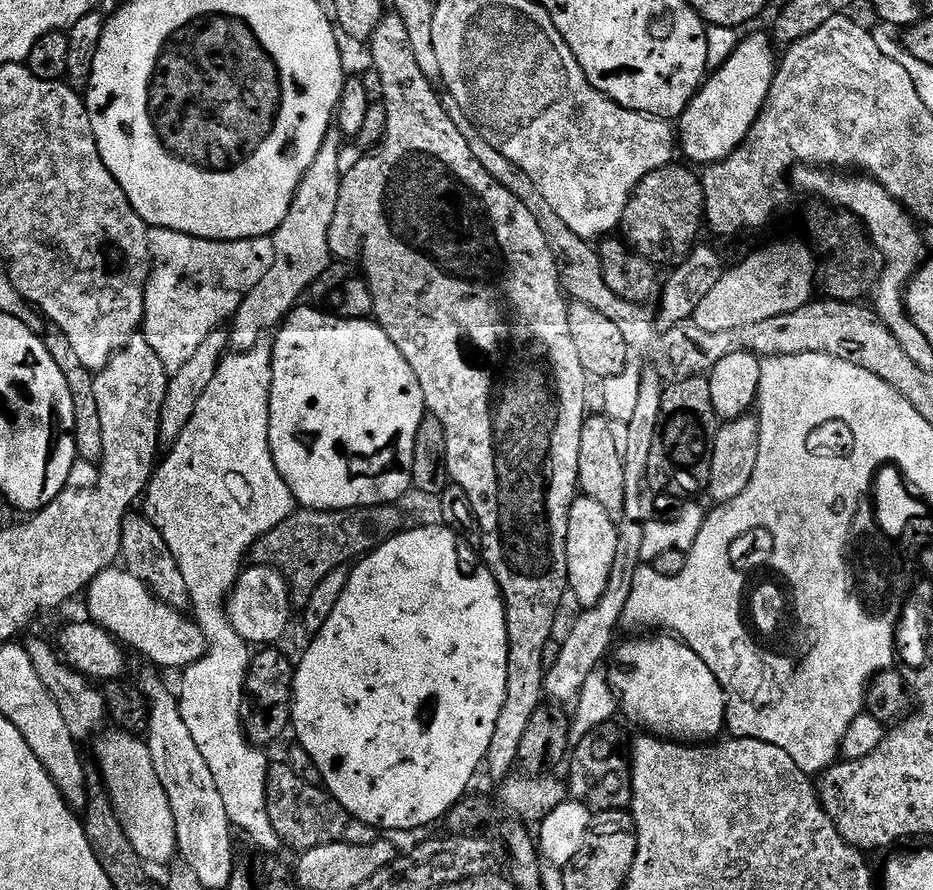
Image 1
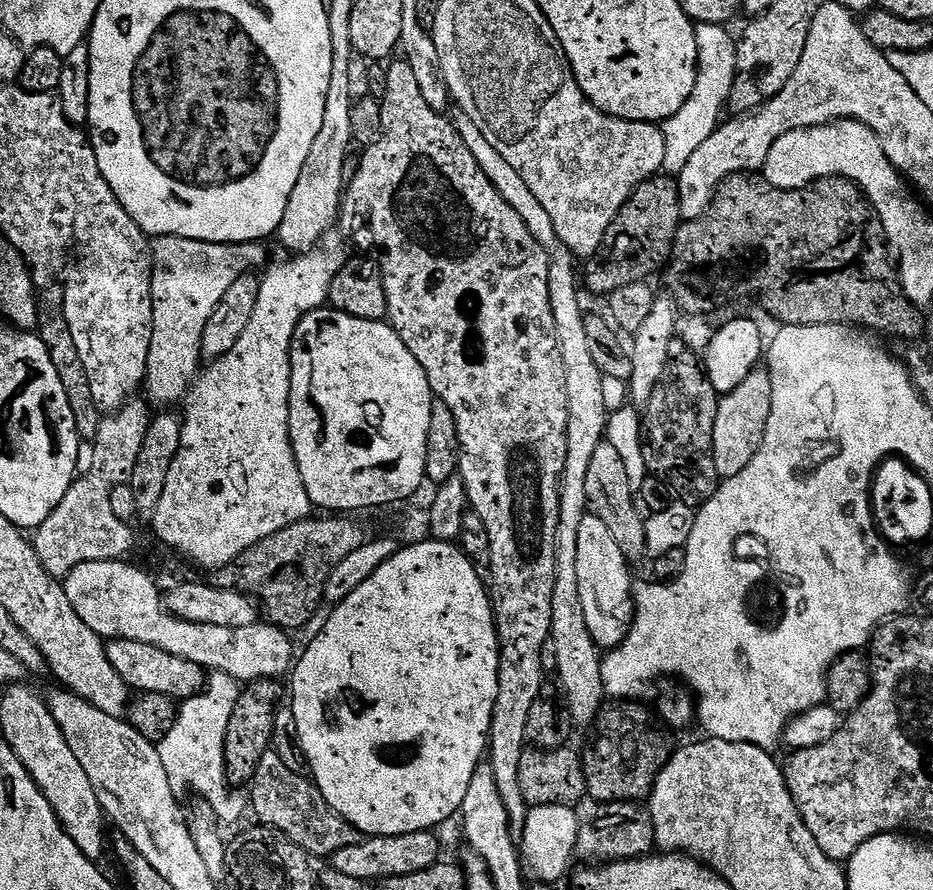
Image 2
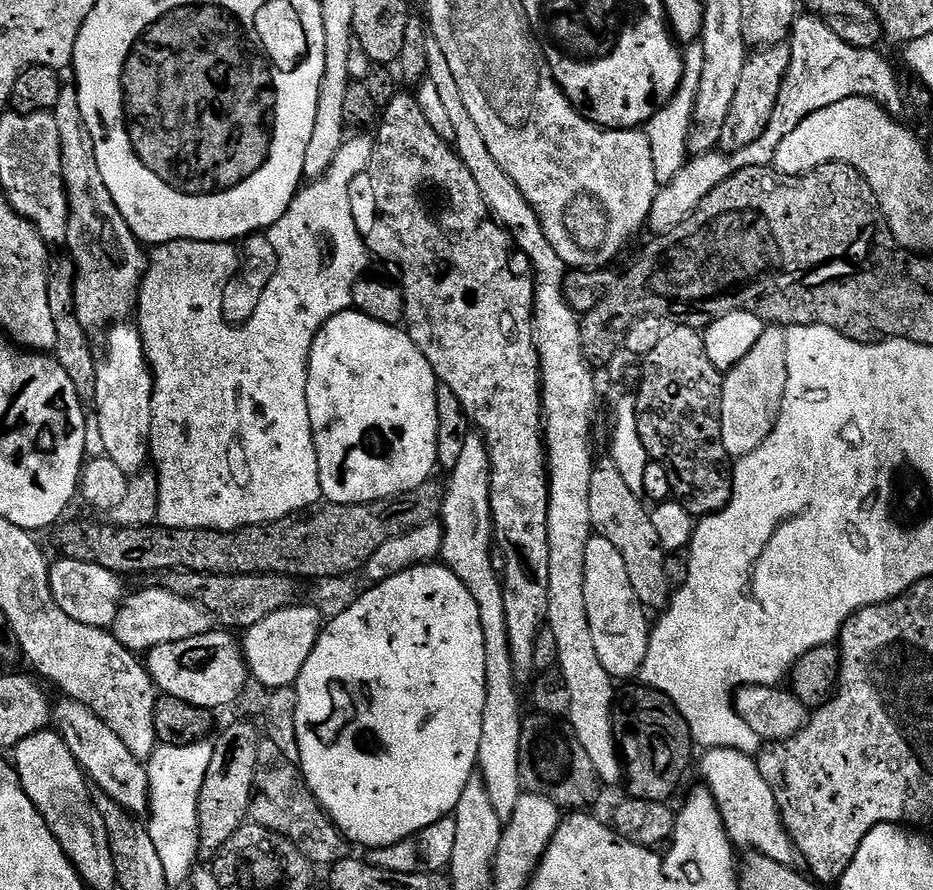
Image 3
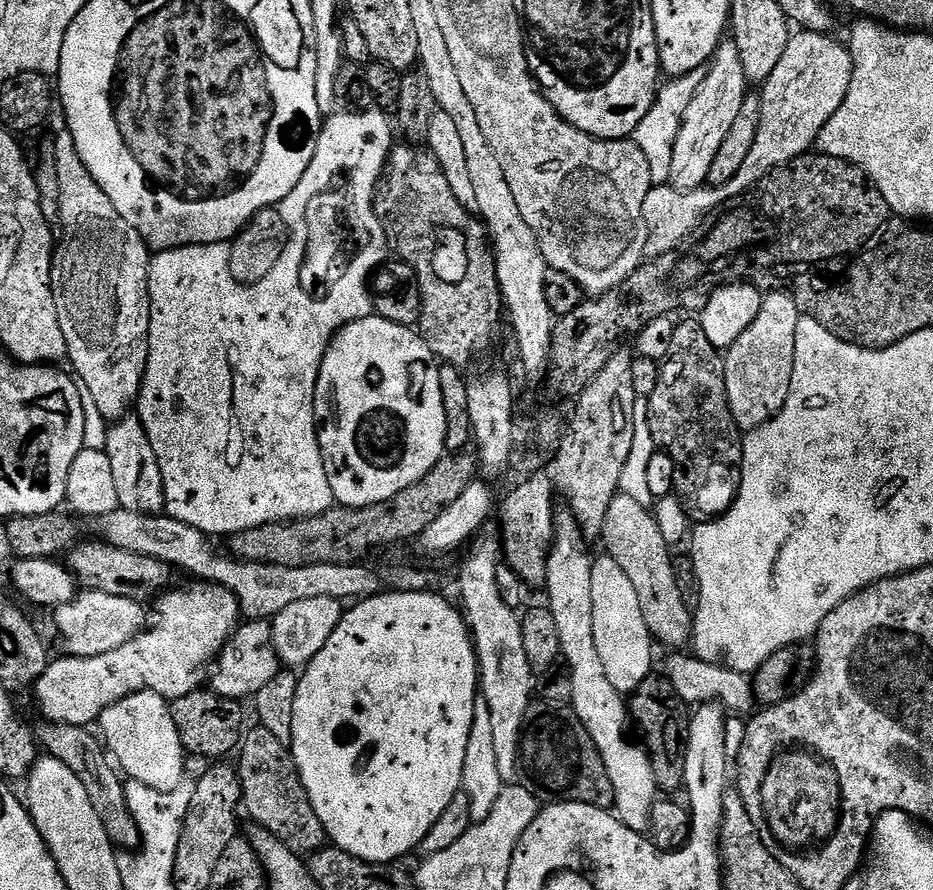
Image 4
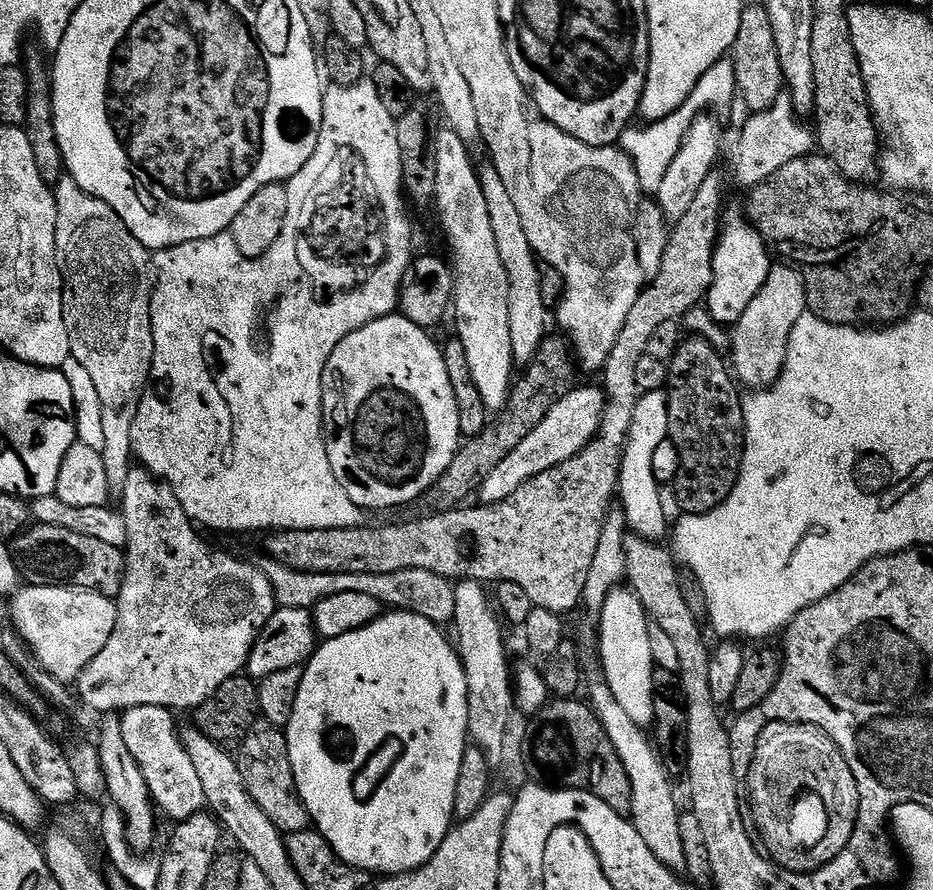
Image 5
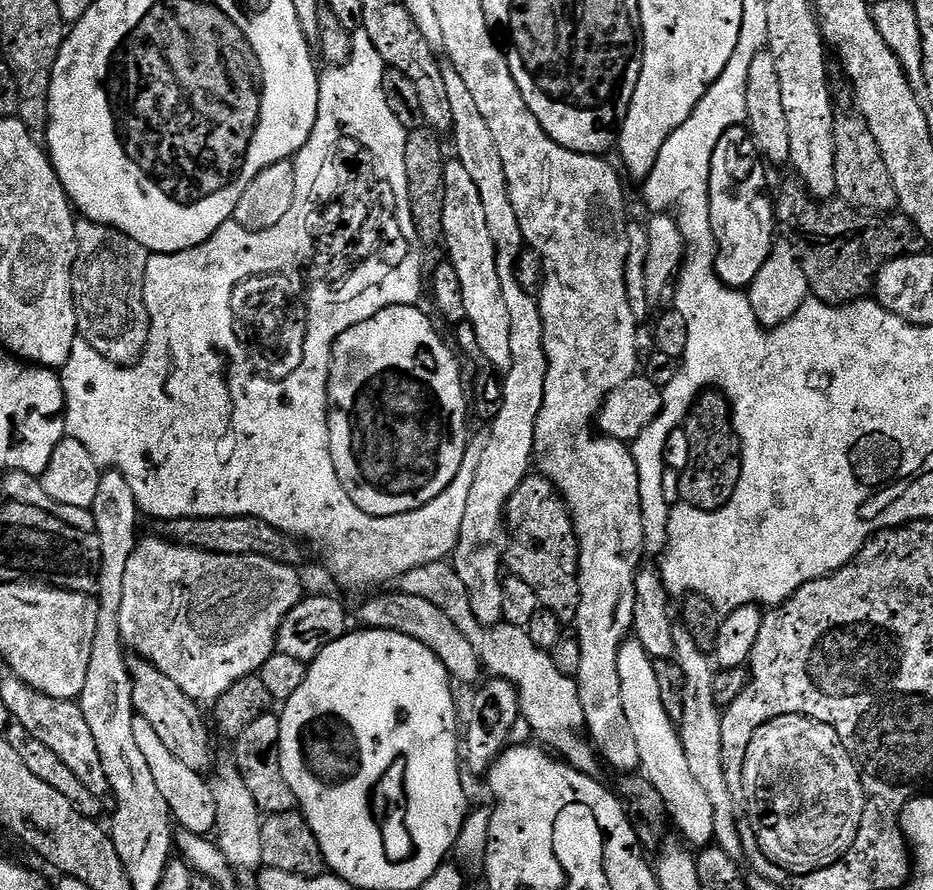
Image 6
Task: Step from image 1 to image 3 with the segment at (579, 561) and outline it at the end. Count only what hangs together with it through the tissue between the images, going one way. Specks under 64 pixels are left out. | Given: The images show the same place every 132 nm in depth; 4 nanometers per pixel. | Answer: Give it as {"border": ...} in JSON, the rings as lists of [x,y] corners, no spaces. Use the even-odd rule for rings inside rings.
{"border":[[[593,535],[592,540],[586,542],[586,618],[590,618],[590,634],[594,637],[598,662],[602,662],[602,670],[617,681],[635,677],[646,660],[650,631],[647,615],[634,586],[630,586],[630,574],[626,574],[622,554],[618,554],[608,539]]]}

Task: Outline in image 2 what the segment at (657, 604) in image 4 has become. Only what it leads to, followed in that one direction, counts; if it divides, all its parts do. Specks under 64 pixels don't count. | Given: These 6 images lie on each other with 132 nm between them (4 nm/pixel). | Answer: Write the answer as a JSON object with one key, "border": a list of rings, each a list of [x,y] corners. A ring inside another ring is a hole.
{"border":[[[607,442],[600,444],[598,450],[594,450],[590,471],[586,473],[586,498],[589,513],[602,518],[614,538],[614,543],[622,549],[622,554],[628,561],[636,562],[648,556],[645,517],[640,516],[637,493],[630,490],[630,478],[626,478],[626,465],[622,463],[618,450],[614,450],[614,446]]]}

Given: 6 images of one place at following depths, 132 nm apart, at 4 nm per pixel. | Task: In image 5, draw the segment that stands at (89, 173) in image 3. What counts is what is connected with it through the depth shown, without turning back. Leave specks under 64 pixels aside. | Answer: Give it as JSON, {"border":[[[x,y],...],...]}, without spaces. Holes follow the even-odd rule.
{"border":[[[64,175],[54,186],[54,191],[58,206],[56,258],[60,261],[60,278],[64,282],[62,318],[66,322],[66,334],[70,334],[71,359],[86,370],[91,391],[96,391],[96,400],[100,403],[100,440],[104,443],[99,453],[106,468],[109,489],[120,490],[134,466],[132,426],[140,397],[152,375],[154,256],[142,242],[138,242],[138,238],[134,238],[134,234],[130,234],[126,222],[122,222],[106,202],[86,194],[71,176]]]}

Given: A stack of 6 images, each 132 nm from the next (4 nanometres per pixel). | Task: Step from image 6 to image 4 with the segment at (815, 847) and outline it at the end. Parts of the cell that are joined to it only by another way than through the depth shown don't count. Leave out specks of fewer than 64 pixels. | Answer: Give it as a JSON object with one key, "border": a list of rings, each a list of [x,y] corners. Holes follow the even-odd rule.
{"border":[[[784,750],[762,782],[762,802],[776,841],[789,850],[804,850],[835,834],[840,820],[840,783],[836,771],[811,751]]]}

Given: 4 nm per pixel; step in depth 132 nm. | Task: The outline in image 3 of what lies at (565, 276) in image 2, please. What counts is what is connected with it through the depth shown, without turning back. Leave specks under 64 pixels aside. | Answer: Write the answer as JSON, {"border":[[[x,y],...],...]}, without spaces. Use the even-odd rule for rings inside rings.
{"border":[[[429,39],[428,42],[428,75],[430,82],[434,82],[438,95],[448,111],[450,122],[454,129],[451,143],[462,158],[466,170],[470,170],[474,182],[478,182],[478,190],[482,190],[482,198],[486,202],[489,212],[496,223],[500,224],[512,235],[517,248],[526,254],[532,263],[534,277],[534,299],[536,305],[532,311],[532,329],[536,331],[536,349],[540,355],[540,397],[544,403],[544,442],[546,445],[546,467],[548,470],[548,533],[550,534],[550,602],[548,603],[548,618],[546,627],[554,632],[558,642],[558,670],[564,675],[566,686],[570,690],[570,710],[567,719],[572,720],[571,735],[586,750],[590,762],[594,762],[594,770],[598,774],[601,785],[621,783],[624,780],[624,766],[616,746],[616,735],[612,729],[612,702],[614,699],[613,677],[602,670],[602,662],[598,662],[598,653],[594,651],[594,637],[590,634],[590,618],[586,618],[586,542],[590,542],[594,535],[590,522],[590,474],[594,467],[592,456],[592,423],[596,420],[596,376],[592,373],[593,365],[584,355],[582,336],[580,334],[581,317],[568,304],[568,297],[564,295],[564,278],[566,266],[562,258],[554,251],[554,246],[546,238],[542,230],[542,222],[538,214],[522,198],[522,190],[514,186],[510,174],[494,162],[490,149],[470,118],[470,110],[466,110],[466,102],[462,102],[462,94],[458,90],[458,82],[450,70],[450,62],[446,62],[446,54],[438,46],[438,42]]]}

